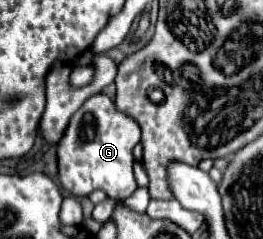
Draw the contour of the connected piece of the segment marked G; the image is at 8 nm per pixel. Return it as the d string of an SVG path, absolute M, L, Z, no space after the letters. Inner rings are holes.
M106 94L90 96L70 118L56 148L58 180L62 188L74 196L88 196L94 190L104 190L112 200L124 202L138 188L132 174L132 148L138 142L138 124L134 124L124 112L118 112L112 98Z

